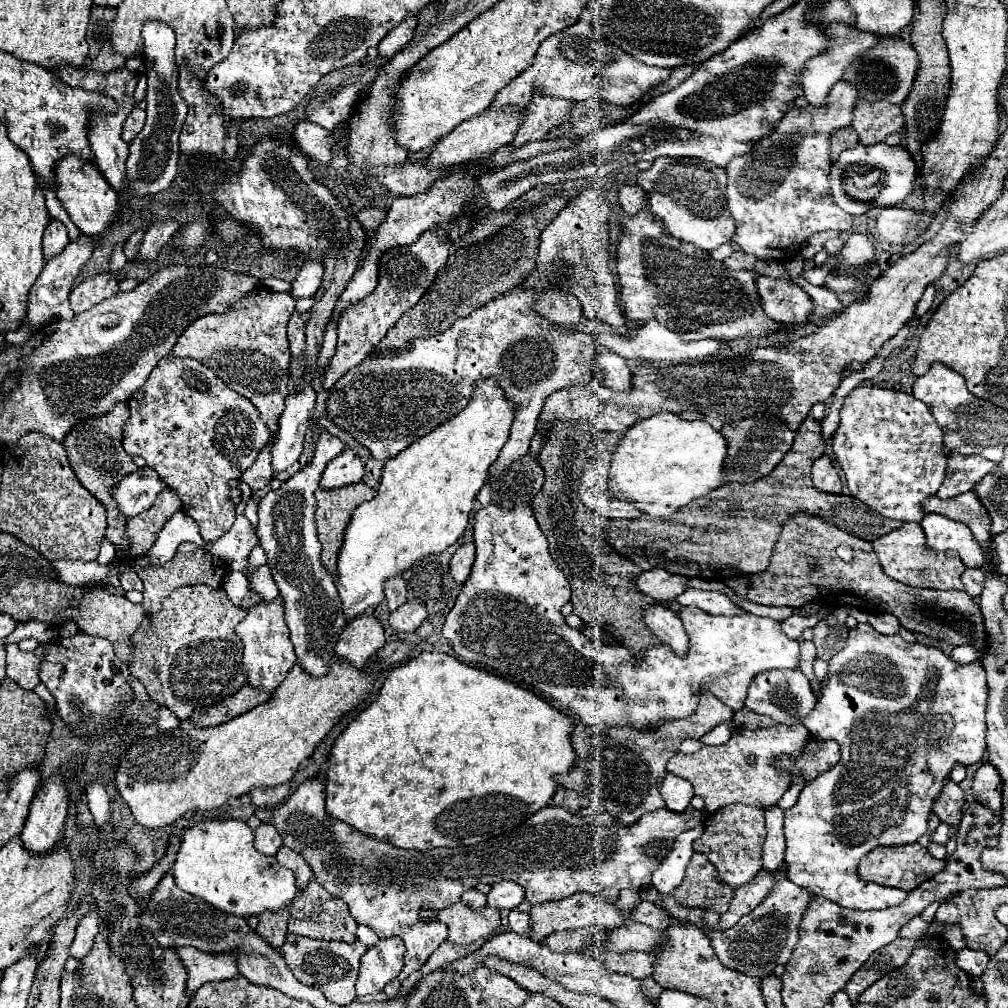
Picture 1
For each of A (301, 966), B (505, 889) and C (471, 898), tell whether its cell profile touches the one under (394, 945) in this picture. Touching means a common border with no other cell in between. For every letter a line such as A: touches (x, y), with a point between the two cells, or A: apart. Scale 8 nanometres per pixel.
A: touches (358, 971)
B: apart
C: apart

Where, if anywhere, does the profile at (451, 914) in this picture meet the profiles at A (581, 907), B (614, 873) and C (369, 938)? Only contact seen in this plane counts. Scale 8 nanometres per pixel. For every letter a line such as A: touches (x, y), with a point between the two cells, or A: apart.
A: apart
B: touches (436, 908)
C: apart

